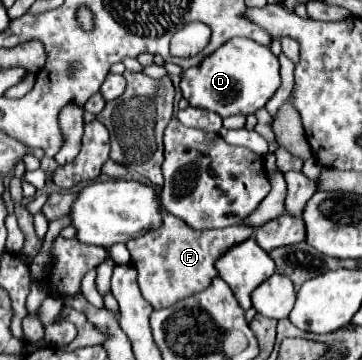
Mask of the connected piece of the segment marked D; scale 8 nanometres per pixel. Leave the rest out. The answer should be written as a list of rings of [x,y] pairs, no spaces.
[[[233,38],[207,56],[201,64],[181,74],[181,92],[191,106],[217,112],[221,118],[233,114],[255,114],[261,110],[281,86],[279,60],[267,46],[247,38]]]

